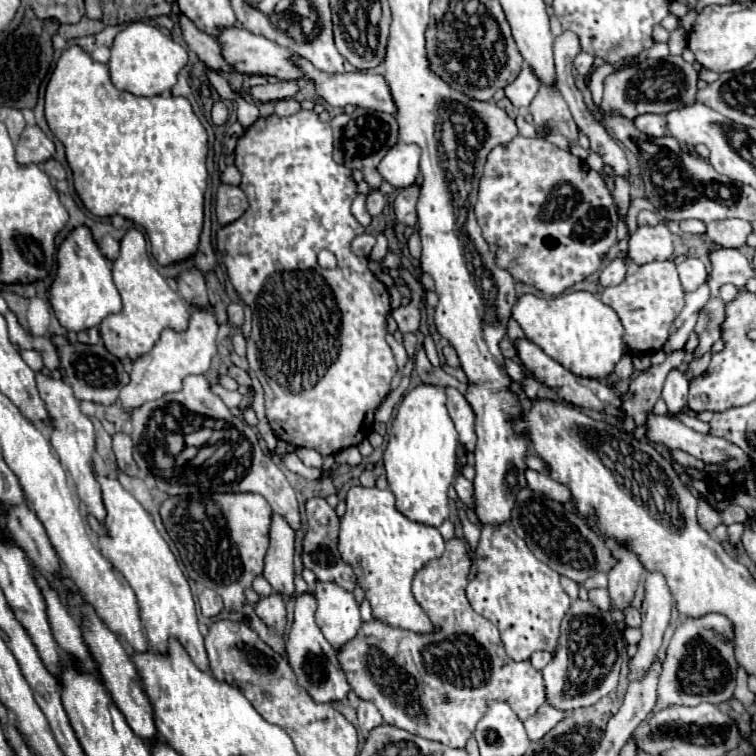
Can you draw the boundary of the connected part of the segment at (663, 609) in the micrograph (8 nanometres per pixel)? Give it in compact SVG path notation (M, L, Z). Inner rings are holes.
M647 572L645 598L641 604L643 638L639 642L637 654L629 660L629 680L643 678L643 670L647 670L647 666L651 666L655 660L657 650L661 648L663 632L671 618L671 606L673 594L665 582L665 576L661 572Z

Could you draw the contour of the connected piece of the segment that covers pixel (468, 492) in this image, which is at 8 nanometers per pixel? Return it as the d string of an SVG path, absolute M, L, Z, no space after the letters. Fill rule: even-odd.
M459 476L459 478L455 480L455 490L457 490L457 496L459 496L459 500L461 500L465 506L469 506L469 508L475 508L473 482L469 482L469 480L465 480L463 476Z

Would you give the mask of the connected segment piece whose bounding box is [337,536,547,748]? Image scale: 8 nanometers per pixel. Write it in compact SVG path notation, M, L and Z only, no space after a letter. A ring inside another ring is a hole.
M453 536L451 540L447 540L447 548L443 556L429 560L413 578L413 596L417 604L423 608L423 612L429 616L435 630L427 634L417 634L411 630L389 626L383 620L371 618L369 622L363 622L357 636L345 642L337 652L339 664L347 674L347 682L351 684L353 692L359 698L371 700L379 708L387 724L399 726L427 740L437 740L451 748L465 748L465 742L471 738L475 724L483 716L483 710L487 708L489 700L509 702L521 720L533 716L539 710L539 706L547 702L541 672L533 668L531 660L515 662L513 658L509 658L499 638L497 626L471 608L465 596L465 588L469 584L469 572L471 572L469 546L465 540ZM403 718L409 718L409 722L405 724Z

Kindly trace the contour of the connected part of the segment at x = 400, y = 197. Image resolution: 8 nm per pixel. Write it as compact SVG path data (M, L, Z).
M413 184L409 188L399 190L399 194L397 194L395 202L393 202L395 216L405 226L415 226L417 224L417 210L415 210L415 206L417 206L419 194L421 194L421 188L417 184Z

